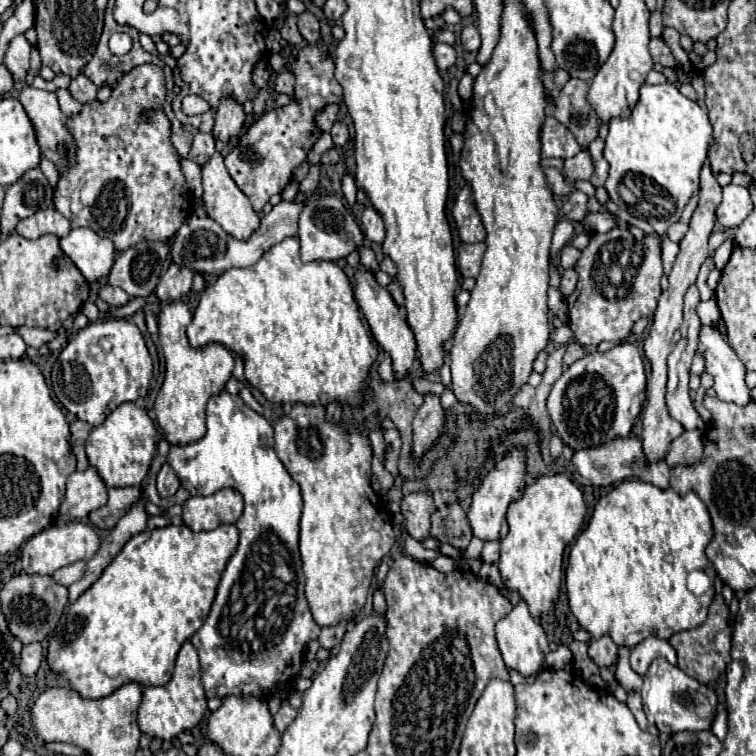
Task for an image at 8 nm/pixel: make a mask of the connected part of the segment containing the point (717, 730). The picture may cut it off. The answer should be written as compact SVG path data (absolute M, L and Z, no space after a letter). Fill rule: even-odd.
M723 708L717 710L717 714L715 714L715 718L713 718L713 724L711 724L711 732L713 732L719 740L725 738L725 734L727 734L727 712L725 712Z

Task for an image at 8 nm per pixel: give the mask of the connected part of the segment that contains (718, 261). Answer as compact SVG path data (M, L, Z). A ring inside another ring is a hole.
M725 241L715 250L713 258L717 269L723 270L730 259L732 251L733 243L731 241Z

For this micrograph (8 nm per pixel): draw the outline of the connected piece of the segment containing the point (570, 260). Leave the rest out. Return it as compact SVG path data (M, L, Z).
M571 244L563 246L563 250L561 250L562 268L565 268L565 270L569 270L569 268L575 268L575 264L577 264L579 256L581 256L581 252L579 252L575 246L571 246Z

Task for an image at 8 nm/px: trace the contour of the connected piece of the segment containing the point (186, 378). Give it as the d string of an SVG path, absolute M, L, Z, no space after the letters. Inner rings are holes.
M181 300L165 302L157 318L167 372L155 398L155 420L171 444L191 444L205 436L205 404L213 394L219 394L225 388L225 382L233 372L233 356L225 346L211 342L203 348L193 348L189 344L185 328L191 318L189 306Z

